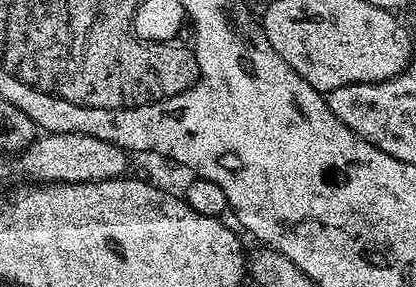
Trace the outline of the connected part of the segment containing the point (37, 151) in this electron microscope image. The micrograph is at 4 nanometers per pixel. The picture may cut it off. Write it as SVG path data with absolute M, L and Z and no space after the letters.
M43 136L34 146L27 147L18 159L19 174L23 180L98 182L101 178L124 177L126 170L123 169L127 166L127 158L128 155L120 146L108 146L105 140L86 136Z

